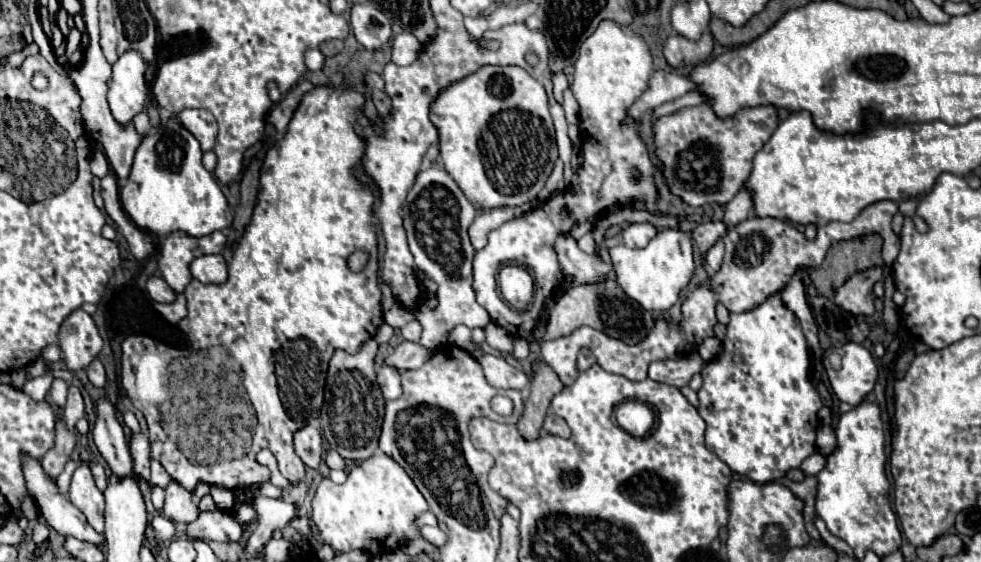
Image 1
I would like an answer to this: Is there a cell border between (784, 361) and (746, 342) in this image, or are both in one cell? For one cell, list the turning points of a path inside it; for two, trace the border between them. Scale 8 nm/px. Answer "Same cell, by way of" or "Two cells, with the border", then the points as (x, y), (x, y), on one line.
Same cell, by way of (760, 360)

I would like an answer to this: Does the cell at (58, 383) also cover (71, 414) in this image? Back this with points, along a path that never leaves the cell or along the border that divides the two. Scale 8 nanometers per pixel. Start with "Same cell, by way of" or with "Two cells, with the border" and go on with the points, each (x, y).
Two cells, with the border (60, 411), (67, 401), (69, 383)

